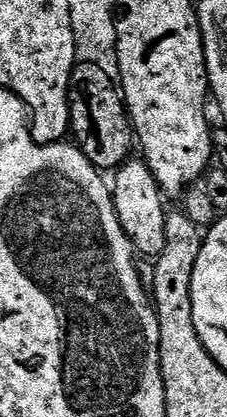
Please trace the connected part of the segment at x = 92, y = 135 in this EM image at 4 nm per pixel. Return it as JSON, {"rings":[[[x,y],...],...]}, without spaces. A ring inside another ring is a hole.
{"rings":[[[77,63],[70,77],[70,134],[78,149],[84,152],[84,156],[88,156],[90,163],[103,172],[117,171],[131,157],[130,149],[135,149],[134,127],[130,125],[130,115],[126,112],[119,87],[114,80],[108,78],[103,69],[96,68],[94,64]]]}

